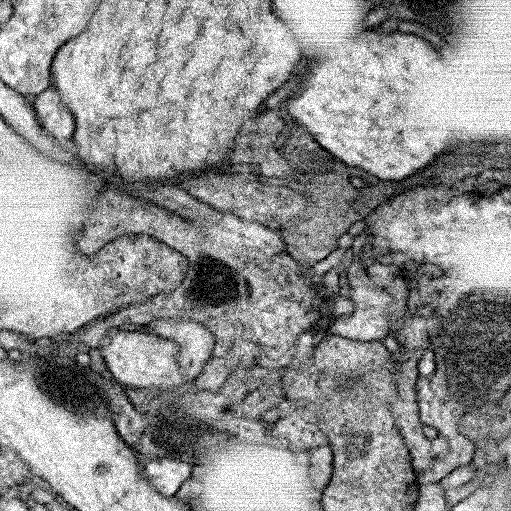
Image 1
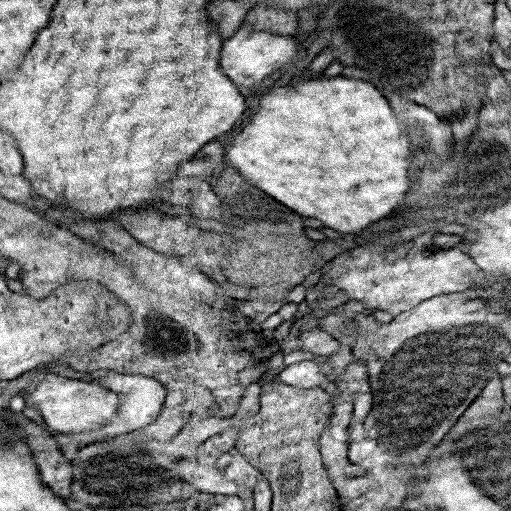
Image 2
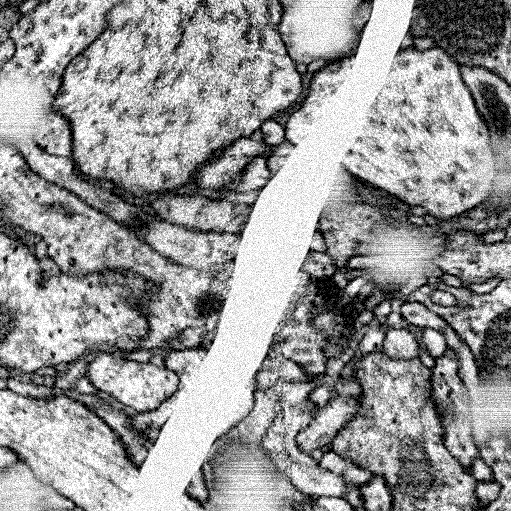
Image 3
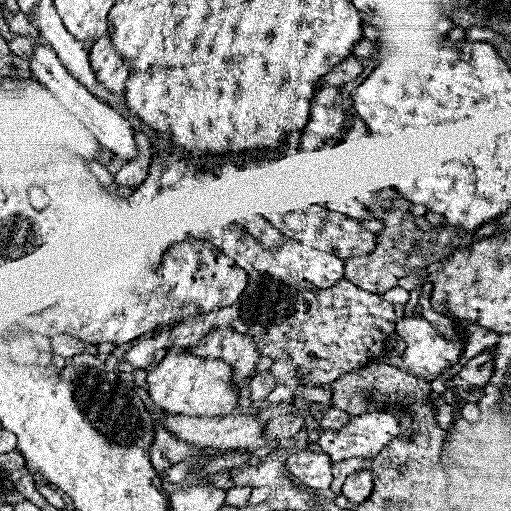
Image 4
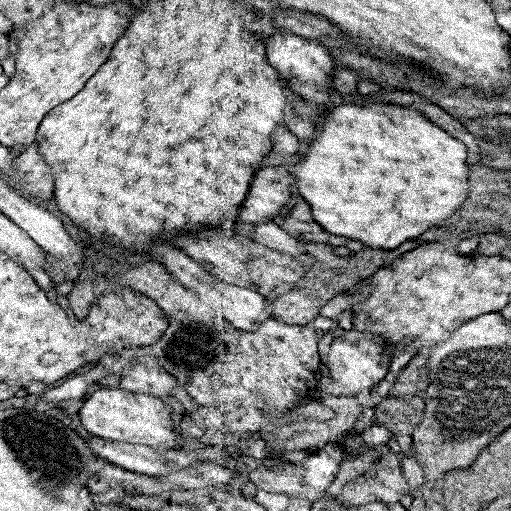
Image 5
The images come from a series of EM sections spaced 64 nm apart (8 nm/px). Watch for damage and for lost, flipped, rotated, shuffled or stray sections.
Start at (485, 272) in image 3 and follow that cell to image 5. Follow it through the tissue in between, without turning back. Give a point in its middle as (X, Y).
(421, 298)

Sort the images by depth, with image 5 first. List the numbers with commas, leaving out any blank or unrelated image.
5, 4, 1, 2, 3

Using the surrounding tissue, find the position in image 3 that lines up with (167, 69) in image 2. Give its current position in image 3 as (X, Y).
(234, 29)

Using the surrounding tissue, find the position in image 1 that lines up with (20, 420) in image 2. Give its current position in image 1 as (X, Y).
(89, 375)

